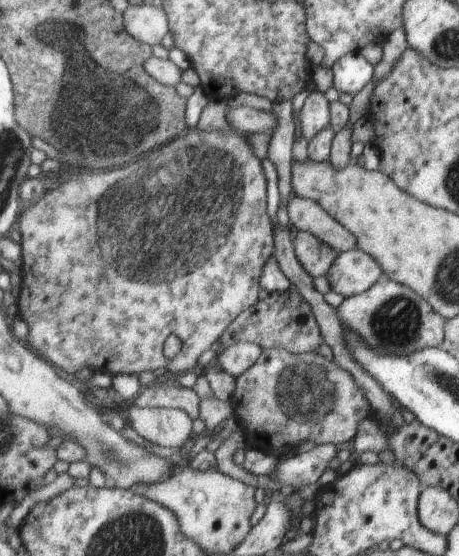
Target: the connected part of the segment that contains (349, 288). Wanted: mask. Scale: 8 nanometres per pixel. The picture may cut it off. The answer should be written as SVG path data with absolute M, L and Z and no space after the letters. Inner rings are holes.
M360 249L337 252L326 273L329 289L342 297L352 297L369 289L383 276L381 266Z

